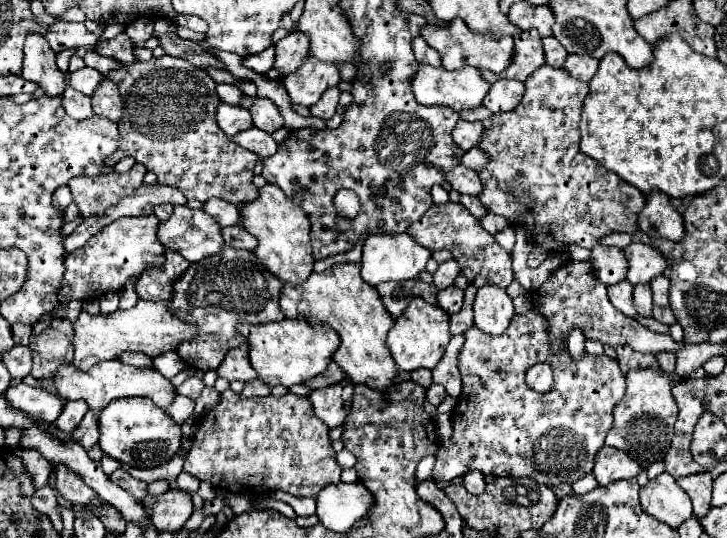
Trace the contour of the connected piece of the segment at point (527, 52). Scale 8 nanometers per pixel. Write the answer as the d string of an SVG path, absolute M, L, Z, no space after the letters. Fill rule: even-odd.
M525 30L521 34L513 36L515 40L515 52L511 58L511 64L499 72L487 72L481 70L481 78L489 84L493 84L499 78L513 78L519 82L525 82L525 78L537 70L541 64L545 64L545 54L543 54L543 46L541 46L541 36L537 30Z

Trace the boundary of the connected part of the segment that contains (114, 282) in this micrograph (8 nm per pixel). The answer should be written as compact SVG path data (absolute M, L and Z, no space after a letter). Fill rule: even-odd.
M153 214L123 218L95 234L81 250L67 254L67 272L63 278L63 288L59 292L59 302L101 298L109 290L123 290L125 282L131 276L139 276L149 266L161 266L165 260L165 246L157 238L157 226L159 220Z

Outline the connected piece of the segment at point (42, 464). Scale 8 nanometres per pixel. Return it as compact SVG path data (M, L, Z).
M19 448L19 450L21 450L21 458L23 458L27 470L33 474L33 484L35 484L35 488L39 490L41 486L47 484L51 466L49 466L49 462L41 456L41 452L39 452L37 448Z

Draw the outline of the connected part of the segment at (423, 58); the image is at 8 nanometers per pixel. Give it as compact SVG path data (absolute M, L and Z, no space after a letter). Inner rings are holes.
M415 36L411 40L411 46L413 46L413 54L415 54L417 62L425 62L429 66L441 66L441 56L421 36Z

